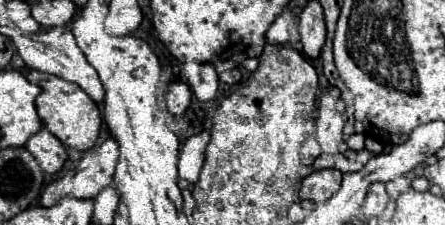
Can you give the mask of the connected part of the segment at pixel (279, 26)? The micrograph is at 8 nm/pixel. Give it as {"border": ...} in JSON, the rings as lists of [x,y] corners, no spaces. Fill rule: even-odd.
{"border":[[[278,17],[266,31],[266,41],[272,45],[286,45],[288,43],[288,27],[282,17]]]}

